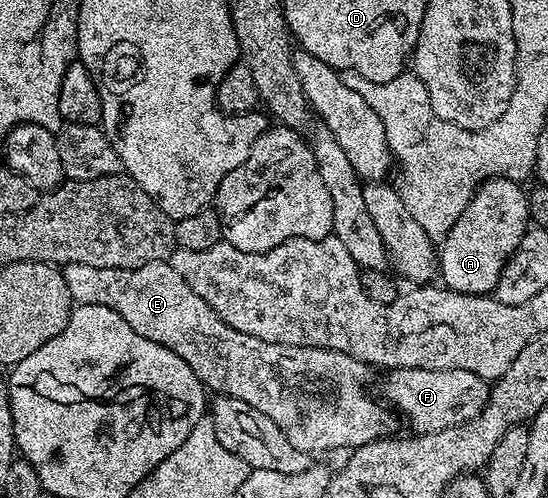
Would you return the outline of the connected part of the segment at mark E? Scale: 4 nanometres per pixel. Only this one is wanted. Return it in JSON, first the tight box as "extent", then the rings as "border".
{"extent":[61,261,397,455],"border":[[[166,261],[148,263],[135,269],[88,267],[84,263],[72,263],[61,266],[61,271],[75,303],[116,310],[124,323],[136,331],[136,335],[144,335],[144,339],[152,339],[152,343],[160,343],[160,347],[168,347],[168,351],[180,355],[207,390],[243,399],[244,403],[267,415],[298,451],[311,455],[338,448],[350,451],[397,432],[397,414],[378,404],[368,391],[372,369],[366,362],[359,361],[350,353],[324,347],[268,343],[264,339],[256,339],[256,335],[244,335],[244,331],[228,327],[224,319],[220,319],[220,315],[216,315],[216,311],[212,311],[212,307],[208,307],[196,291],[192,291],[192,287],[188,287],[188,283],[184,283],[184,279],[180,279],[177,271]]]}

